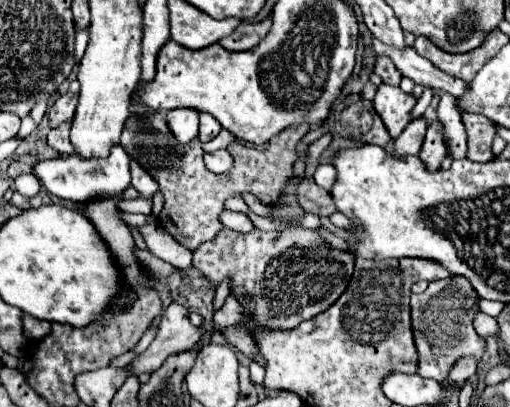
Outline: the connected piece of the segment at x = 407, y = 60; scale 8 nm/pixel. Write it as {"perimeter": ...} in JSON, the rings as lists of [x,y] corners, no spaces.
{"perimeter":[[[372,38],[372,46],[374,46],[374,52],[376,56],[380,54],[388,54],[392,58],[392,62],[396,64],[396,68],[412,78],[416,84],[422,84],[422,86],[430,86],[430,88],[438,88],[438,90],[444,90],[448,94],[452,94],[454,98],[458,96],[464,96],[468,92],[468,82],[456,78],[456,76],[450,76],[446,72],[442,72],[440,68],[436,68],[432,62],[428,62],[426,58],[418,56],[414,52],[414,48],[406,48],[404,52],[394,52],[394,48],[386,48],[386,44],[378,42],[376,38]]]}

